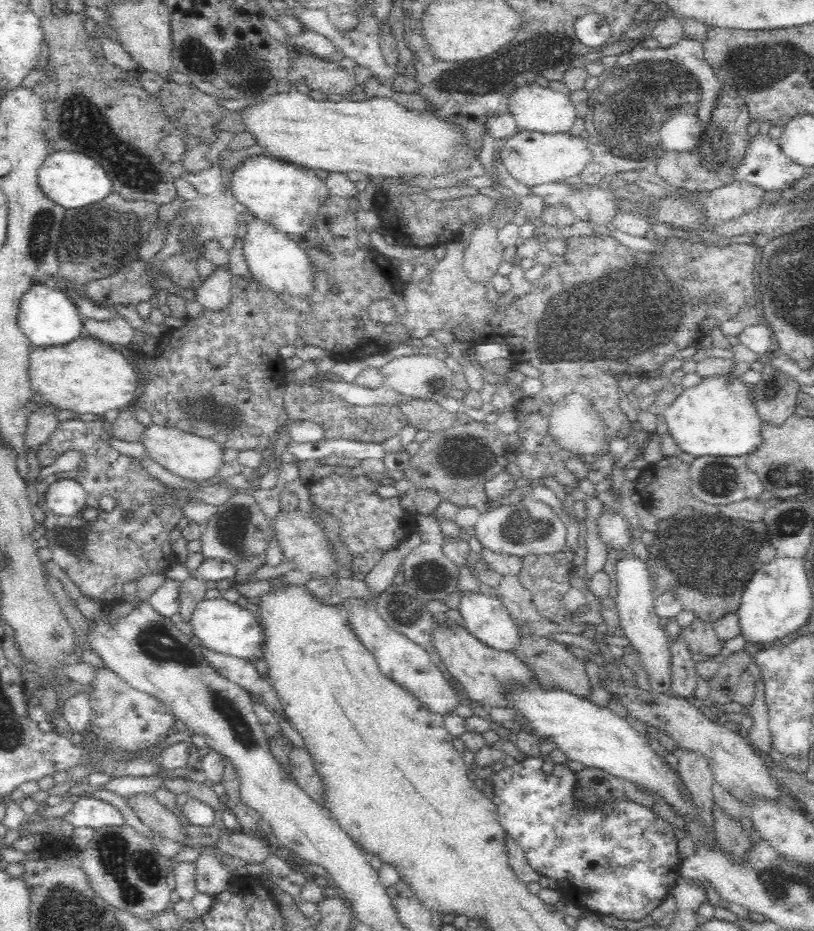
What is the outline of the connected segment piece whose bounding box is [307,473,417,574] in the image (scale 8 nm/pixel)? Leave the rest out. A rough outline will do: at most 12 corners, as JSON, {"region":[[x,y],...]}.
{"region":[[330,473],[310,503],[340,522],[353,570],[368,574],[415,516],[369,476]]}

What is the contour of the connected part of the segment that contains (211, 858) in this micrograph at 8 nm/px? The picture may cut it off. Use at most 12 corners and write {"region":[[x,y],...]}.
{"region":[[210,848],[194,863],[196,892],[214,896],[232,875]]}

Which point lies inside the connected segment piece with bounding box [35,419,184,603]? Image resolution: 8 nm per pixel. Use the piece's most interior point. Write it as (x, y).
(98, 558)

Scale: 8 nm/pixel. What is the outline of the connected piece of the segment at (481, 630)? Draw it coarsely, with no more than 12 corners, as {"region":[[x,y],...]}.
{"region":[[462,594],[457,609],[470,634],[512,651],[519,631],[502,599]]}

